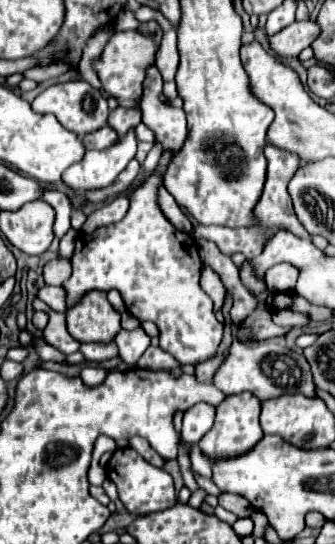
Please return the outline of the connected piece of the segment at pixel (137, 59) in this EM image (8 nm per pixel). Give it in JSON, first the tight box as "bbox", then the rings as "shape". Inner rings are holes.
{"bbox":[94,30,158,108],"shape":[[[128,30],[128,32],[114,32],[110,42],[106,44],[104,52],[94,60],[96,74],[102,82],[102,88],[112,94],[120,106],[124,108],[134,108],[140,94],[142,94],[142,82],[146,78],[146,68],[154,64],[158,44],[154,42],[152,36],[144,36],[138,30]]]}

